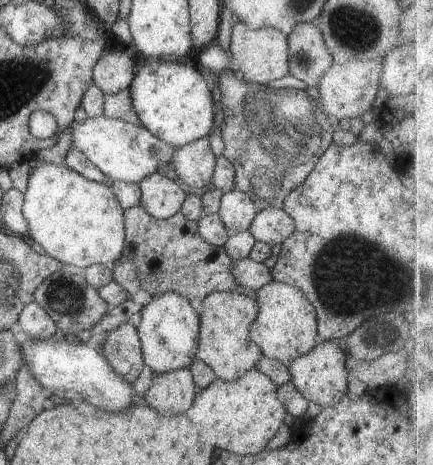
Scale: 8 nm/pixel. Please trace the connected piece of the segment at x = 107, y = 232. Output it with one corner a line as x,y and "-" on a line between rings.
71,147
64,164
41,163
30,169
24,192
23,216
29,225
29,234
46,254
77,271
91,265
111,265
121,258
126,244
124,211
112,187
103,183
105,175
77,147

